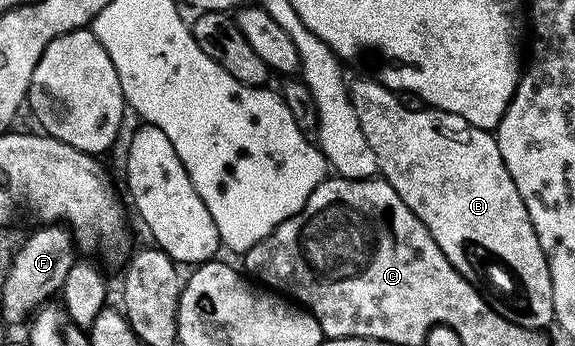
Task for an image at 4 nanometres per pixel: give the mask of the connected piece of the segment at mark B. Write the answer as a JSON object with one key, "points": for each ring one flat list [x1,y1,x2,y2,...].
{"points":[[375,79,369,81,352,81,350,85,352,102,354,109,358,111,358,123,362,123,362,135,366,135,366,143,370,143,370,148,374,150,374,159,379,176,398,191,402,203,418,215,420,222,428,228,434,243,442,247,442,255,450,259,450,263,461,273,465,279,474,286,478,292,490,303,498,315,510,319,510,323,518,323,518,327,530,327,531,329,547,330,548,324,551,326,556,320,554,311,554,287,552,286,552,276,546,255,538,243,538,235,534,231,534,223,530,223,530,211,526,211,526,203,522,203,522,195,518,195,518,187,514,187,514,179,510,179,510,171,506,171,506,163,502,163,502,151,498,151,498,143,495,136,487,129,479,129,473,125,468,125,466,119,462,119,453,113,443,113,441,109,423,107,420,111,410,111,407,104,393,90,381,85]]}

